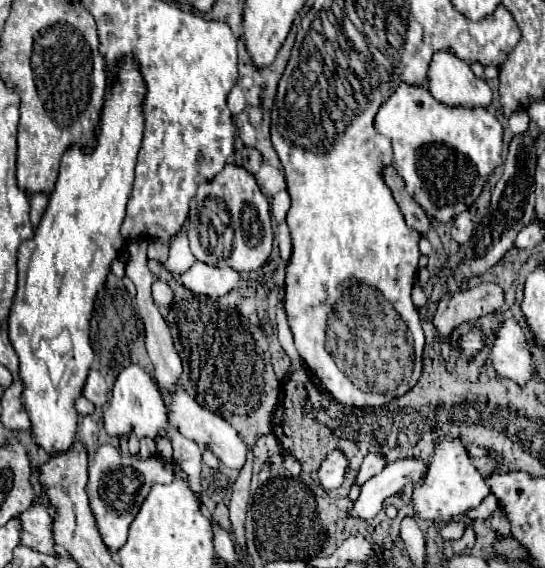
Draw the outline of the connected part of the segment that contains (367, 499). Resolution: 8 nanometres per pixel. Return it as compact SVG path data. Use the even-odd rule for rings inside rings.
M404 459L384 467L382 473L362 485L358 501L348 511L348 517L362 521L374 519L384 507L386 499L396 495L406 483L416 483L424 475L424 463L418 459Z

